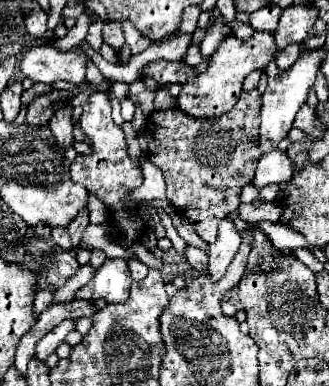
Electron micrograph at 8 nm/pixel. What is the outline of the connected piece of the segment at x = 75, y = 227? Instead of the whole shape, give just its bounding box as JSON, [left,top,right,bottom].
[67,214,89,252]

